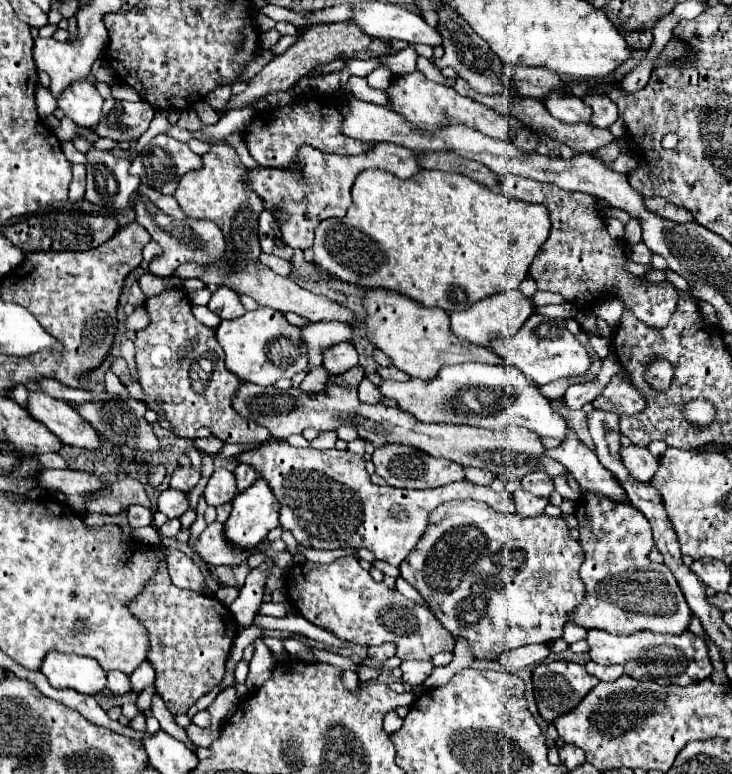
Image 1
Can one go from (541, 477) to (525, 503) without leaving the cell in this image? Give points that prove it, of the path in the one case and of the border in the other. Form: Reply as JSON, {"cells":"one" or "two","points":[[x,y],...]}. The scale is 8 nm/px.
{"cells":"two","points":[[522,489],[527,490],[529,493],[535,494],[536,496],[549,498]]}

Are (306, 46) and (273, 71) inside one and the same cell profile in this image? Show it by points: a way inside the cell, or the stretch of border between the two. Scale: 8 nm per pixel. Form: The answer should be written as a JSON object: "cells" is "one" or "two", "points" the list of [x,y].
{"cells":"one","points":[[290,56]]}

